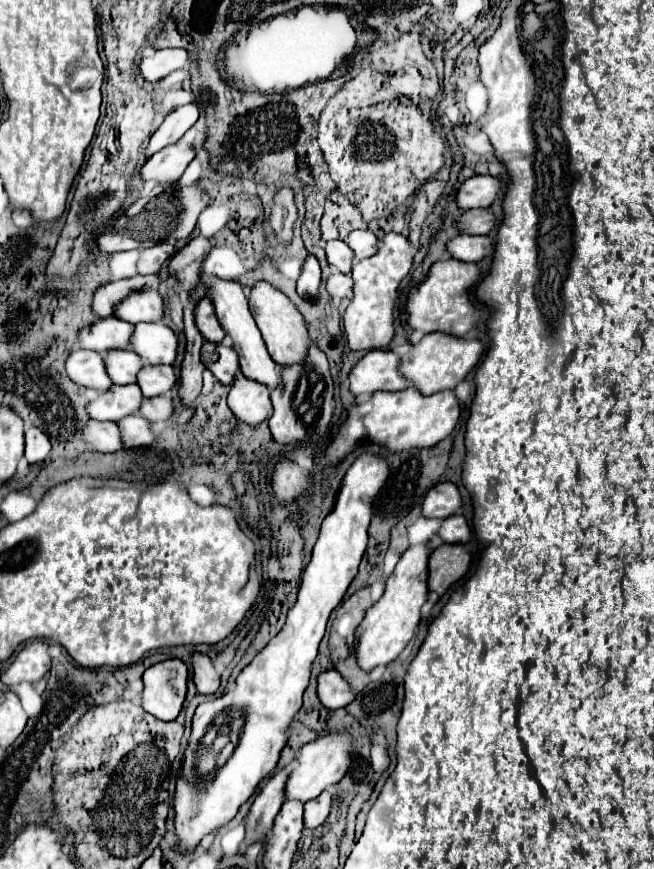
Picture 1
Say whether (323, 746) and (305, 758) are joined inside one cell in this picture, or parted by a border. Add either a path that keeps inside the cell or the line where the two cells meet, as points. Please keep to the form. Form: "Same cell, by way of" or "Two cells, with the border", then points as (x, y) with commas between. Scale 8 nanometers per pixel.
Same cell, by way of (314, 751)

